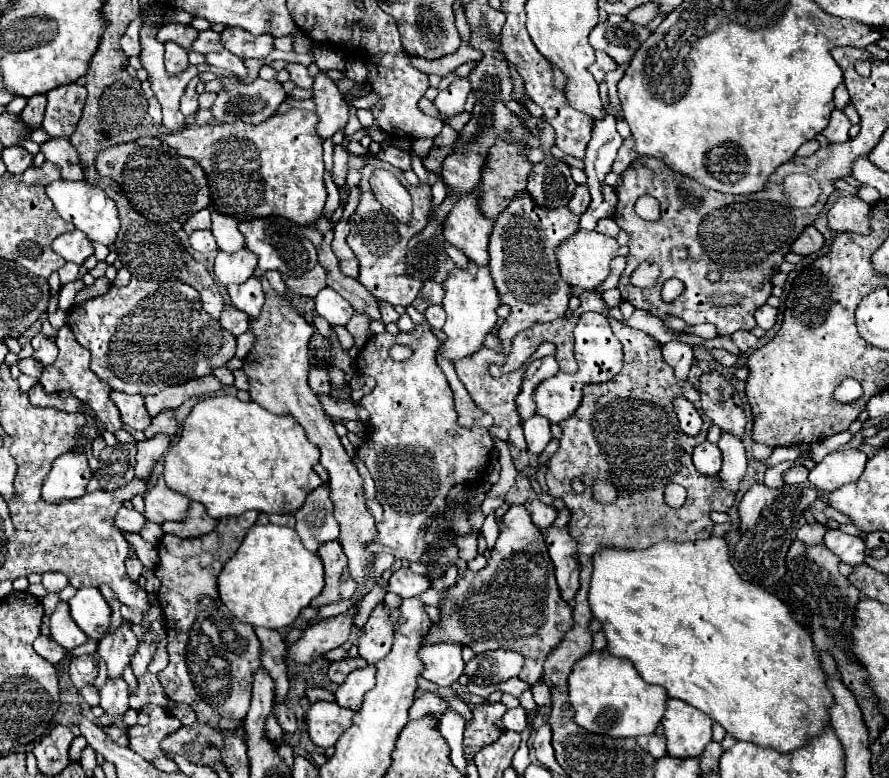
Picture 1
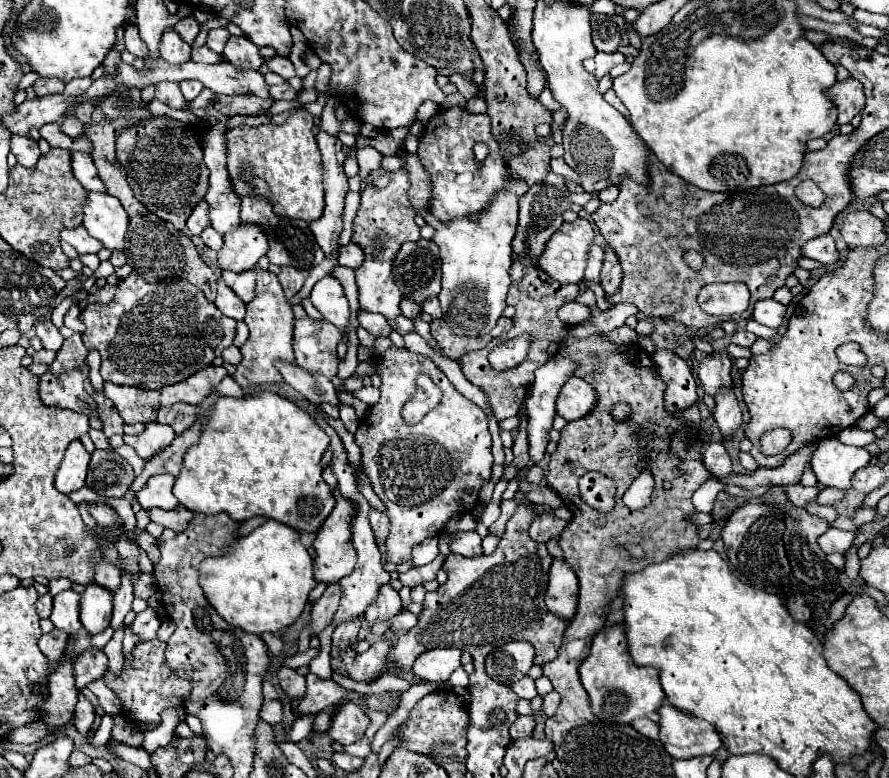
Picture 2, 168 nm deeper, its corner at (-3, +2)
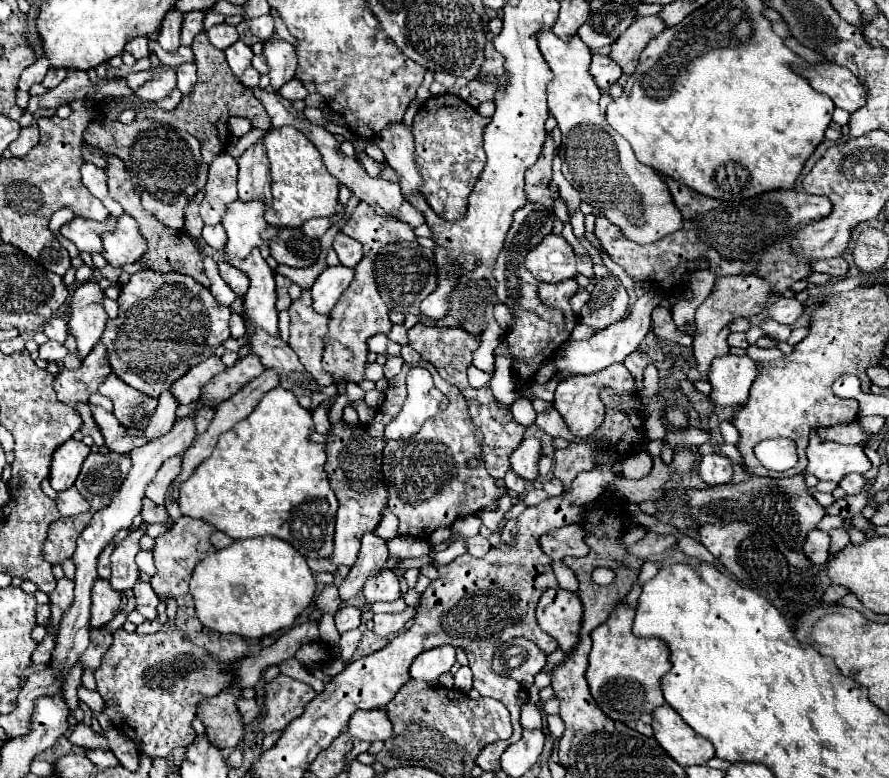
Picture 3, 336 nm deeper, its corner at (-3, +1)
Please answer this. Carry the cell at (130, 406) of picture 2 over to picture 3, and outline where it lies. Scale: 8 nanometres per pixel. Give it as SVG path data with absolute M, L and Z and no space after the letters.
M113 373L99 387L101 395L107 395L113 401L113 413L127 429L145 429L149 417L155 413L157 399L151 399L137 389L125 385Z

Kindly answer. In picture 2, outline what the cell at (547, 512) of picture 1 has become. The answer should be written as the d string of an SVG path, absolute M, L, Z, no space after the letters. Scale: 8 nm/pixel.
M541 514L541 516L537 516L533 520L533 524L529 528L529 536L535 542L547 544L549 540L559 538L559 534L563 532L563 528L565 528L565 522L563 520L557 520L553 514Z

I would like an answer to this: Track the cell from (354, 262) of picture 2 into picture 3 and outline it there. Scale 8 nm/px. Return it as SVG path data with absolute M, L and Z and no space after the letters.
M339 233L335 237L333 249L335 249L341 265L345 265L345 267L355 267L363 259L363 249L361 249L359 241L355 241L343 233Z

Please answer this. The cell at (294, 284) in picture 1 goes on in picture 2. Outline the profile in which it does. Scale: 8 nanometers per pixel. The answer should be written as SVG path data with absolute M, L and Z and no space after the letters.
M283 266L283 268L281 268L281 272L279 272L279 282L281 282L283 290L285 290L287 300L293 298L293 296L301 290L301 286L303 286L305 280L307 280L307 274L309 274L307 270L297 270L297 268L291 268L291 266Z

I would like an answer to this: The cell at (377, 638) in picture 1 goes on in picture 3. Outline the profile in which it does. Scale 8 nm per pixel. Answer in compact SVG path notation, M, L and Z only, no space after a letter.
M385 569L385 571L377 573L375 577L371 577L363 587L363 595L369 605L379 603L379 601L399 599L399 581L397 581L395 573L391 569Z

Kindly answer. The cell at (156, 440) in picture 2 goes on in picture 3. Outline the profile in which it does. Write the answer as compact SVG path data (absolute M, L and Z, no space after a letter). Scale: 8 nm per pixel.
M167 391L167 393L161 393L159 395L159 407L155 409L155 413L151 415L149 419L149 425L145 429L145 437L149 441L155 441L159 439L161 435L169 433L169 429L173 427L177 415L175 415L175 409L177 409L177 401L173 399L173 395Z

